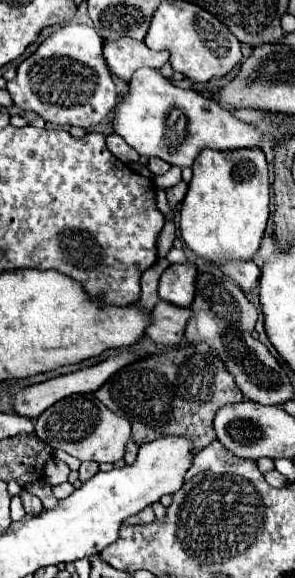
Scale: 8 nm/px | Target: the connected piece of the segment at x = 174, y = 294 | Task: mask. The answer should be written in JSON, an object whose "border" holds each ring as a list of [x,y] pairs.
{"border":[[[190,261],[170,265],[160,279],[160,287],[158,287],[160,299],[174,303],[178,307],[190,307],[196,291],[194,287],[196,275],[198,275],[198,267]]]}

